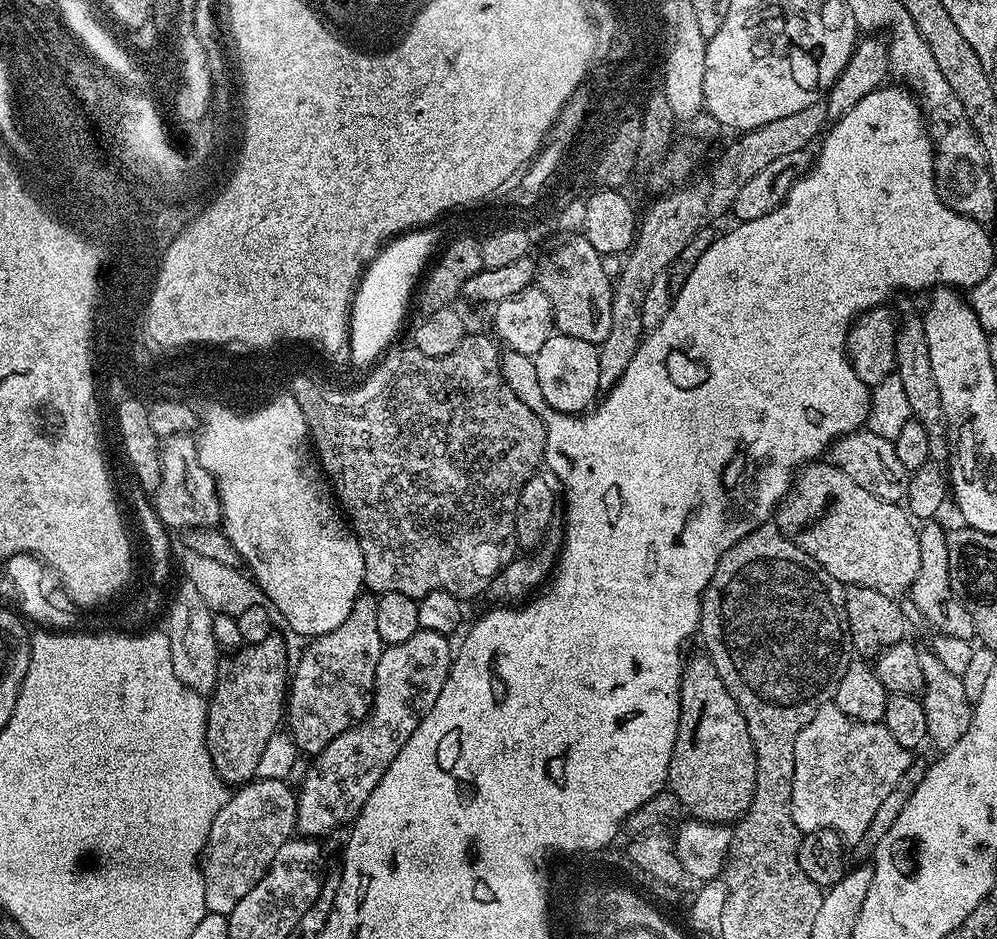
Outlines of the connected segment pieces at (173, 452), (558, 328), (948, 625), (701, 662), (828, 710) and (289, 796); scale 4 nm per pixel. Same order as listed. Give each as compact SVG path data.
M178 434L164 441L160 449L162 482L158 484L155 519L165 528L216 526L221 523L220 496L216 492L216 477L200 465L194 455L194 440L188 434Z
M582 234L568 236L561 244L556 244L544 256L544 261L539 261L535 283L550 298L552 307L552 323L555 331L561 336L582 338L582 342L590 342L597 346L604 343L606 334L610 334L610 314L612 313L612 286L613 277L606 274L604 257L594 246L590 246L588 239Z
M924 522L918 528L918 572L914 574L910 589L912 604L920 611L921 618L935 629L935 633L971 641L976 634L974 618L970 618L970 610L966 610L950 586L950 550L946 550L948 532L936 523L940 522Z
M707 654L696 656L693 660L689 659L680 674L680 721L676 731L674 750L670 754L670 766L668 767L666 784L680 800L681 805L685 809L689 808L692 811L689 813L695 819L707 820L709 824L731 825L743 816L754 798L754 786L756 785L756 751L754 750L754 742L750 738L750 730L746 726L746 718L742 718L742 710L738 710L738 702L734 702L734 698L730 698L730 690L726 690L726 682L722 682L722 678L718 678L718 670L714 666L712 657Z
M834 702L823 704L794 742L794 782L792 783L792 813L794 826L801 834L814 830L834 830L845 842L855 842L866 834L870 818L874 818L879 804L889 796L890 790L898 783L913 762L911 751L894 739L894 734L883 724L864 724L851 720Z
M253 779L251 782L237 787L229 795L228 801L218 810L214 822L210 826L208 840L204 843L202 853L202 871L204 873L204 897L209 912L228 916L254 890L254 886L266 874L270 862L274 862L274 854L282 850L287 840L293 839L296 832L296 792L288 789L283 780Z

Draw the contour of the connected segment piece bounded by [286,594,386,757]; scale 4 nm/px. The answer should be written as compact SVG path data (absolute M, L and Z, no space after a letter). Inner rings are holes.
M361 594L354 602L350 614L346 614L346 622L326 634L309 639L308 649L301 654L297 664L295 661L294 675L288 685L286 697L286 728L297 749L301 753L308 752L309 757L317 756L323 748L330 746L330 742L334 742L334 738L338 738L338 734L342 734L353 724L359 724L371 709L378 658L386 647L378 634L376 602L375 595Z

